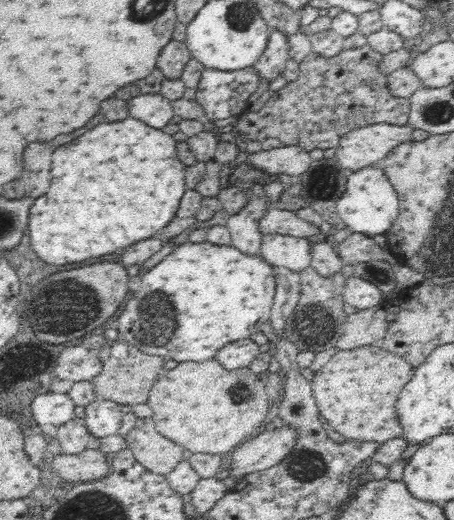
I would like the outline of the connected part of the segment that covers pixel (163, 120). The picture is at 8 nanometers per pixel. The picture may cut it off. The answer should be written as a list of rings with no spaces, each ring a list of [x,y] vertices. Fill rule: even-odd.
[[[139,95],[129,101],[131,117],[154,128],[162,129],[174,117],[172,101],[161,95]]]

